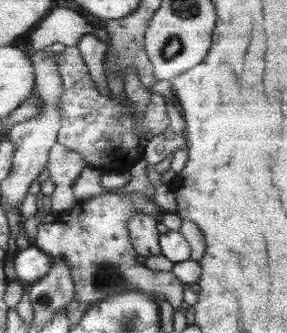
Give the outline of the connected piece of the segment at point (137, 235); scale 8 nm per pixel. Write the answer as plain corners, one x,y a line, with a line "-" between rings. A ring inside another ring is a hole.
138,213
131,221
132,241
140,255
145,258
163,255
159,222
159,218
148,213

